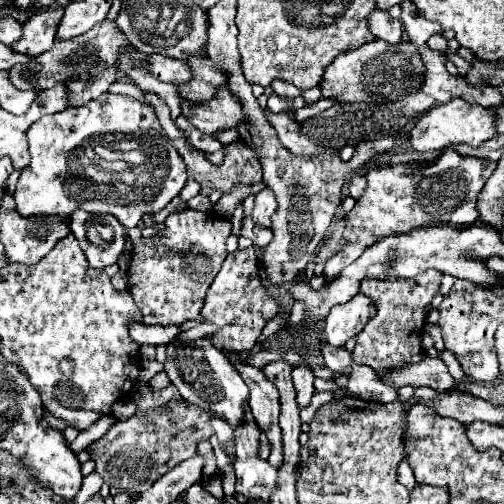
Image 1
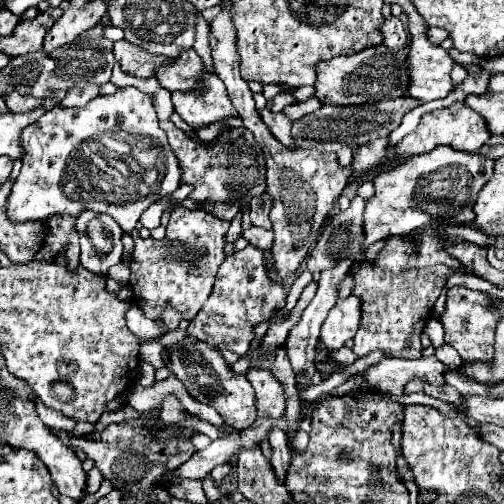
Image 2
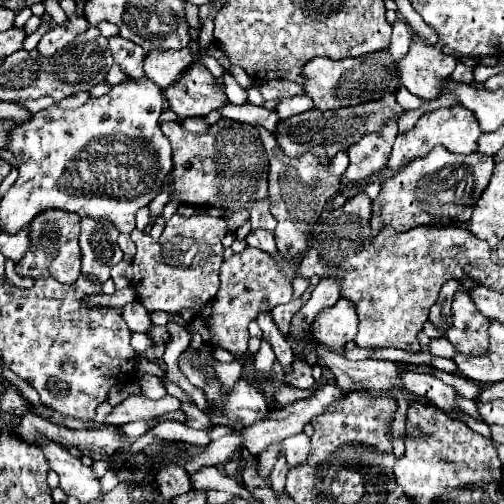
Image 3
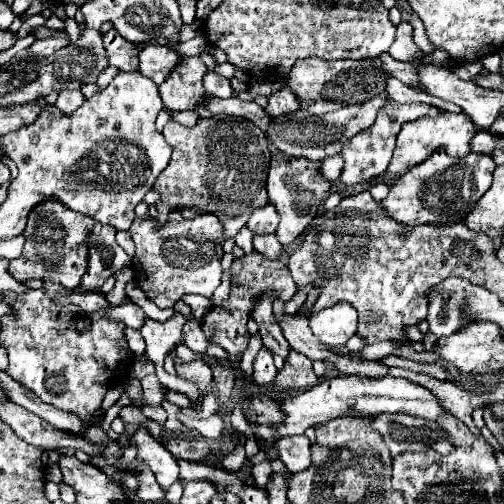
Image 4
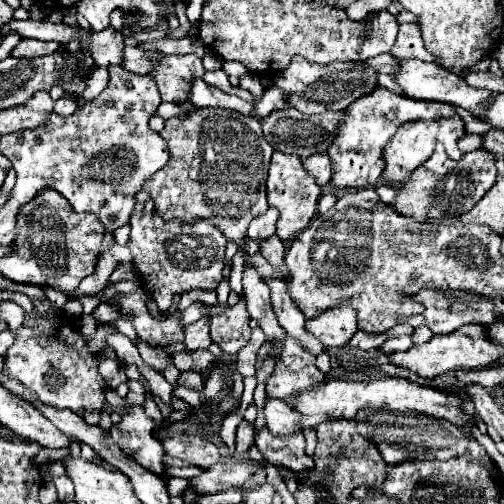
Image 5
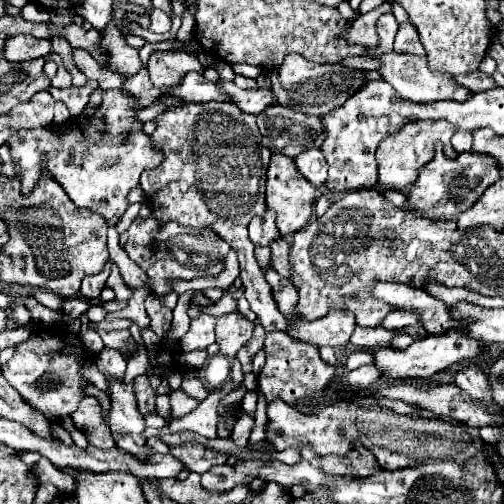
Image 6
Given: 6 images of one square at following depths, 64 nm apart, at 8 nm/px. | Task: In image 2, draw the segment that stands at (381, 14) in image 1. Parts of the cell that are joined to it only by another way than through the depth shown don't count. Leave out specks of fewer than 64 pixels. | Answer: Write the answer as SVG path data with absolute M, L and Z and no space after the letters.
M390 16L390 18L384 18L384 22L380 24L380 32L384 36L384 44L392 50L396 48L402 48L406 42L408 42L408 32L402 24L402 20Z

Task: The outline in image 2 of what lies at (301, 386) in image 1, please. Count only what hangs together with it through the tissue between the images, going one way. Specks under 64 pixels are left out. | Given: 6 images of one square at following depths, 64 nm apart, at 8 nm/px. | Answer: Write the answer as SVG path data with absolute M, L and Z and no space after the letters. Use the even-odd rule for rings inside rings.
M434 148L424 156L410 156L402 164L380 172L374 182L374 196L366 200L362 214L364 248L388 236L406 236L420 226L464 226L474 222L474 204L482 186L490 180L494 160L482 154ZM352 254L341 256L338 264L332 270L326 270L326 272L321 273L320 286L318 286L318 292L316 292L314 300L304 310L302 320L288 334L286 350L288 350L288 358L290 358L290 364L292 364L296 376L304 376L304 378L310 380L312 374L316 372L316 368L314 368L314 346L316 346L316 342L320 338L320 326L326 320L326 314L330 312L330 308L336 304L336 296L332 296L332 292L336 292L336 284L346 277L353 260L354 256Z

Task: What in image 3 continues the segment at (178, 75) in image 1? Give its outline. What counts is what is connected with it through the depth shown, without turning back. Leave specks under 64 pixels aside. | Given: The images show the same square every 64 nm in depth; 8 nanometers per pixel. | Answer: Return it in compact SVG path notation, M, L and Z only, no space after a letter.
M120 36L108 38L108 46L112 50L114 62L120 66L120 70L124 74L128 74L130 78L142 78L144 76L144 58L146 58L144 48L140 48L134 42L128 42Z

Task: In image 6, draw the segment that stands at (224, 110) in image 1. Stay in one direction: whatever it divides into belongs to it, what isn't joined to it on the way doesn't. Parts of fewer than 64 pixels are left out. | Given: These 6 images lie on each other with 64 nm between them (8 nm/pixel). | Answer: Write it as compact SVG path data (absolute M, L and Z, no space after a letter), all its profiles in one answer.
M154 52L148 60L150 80L162 92L162 96L168 96L168 88L178 86L186 72L192 70L202 74L204 66L190 52Z

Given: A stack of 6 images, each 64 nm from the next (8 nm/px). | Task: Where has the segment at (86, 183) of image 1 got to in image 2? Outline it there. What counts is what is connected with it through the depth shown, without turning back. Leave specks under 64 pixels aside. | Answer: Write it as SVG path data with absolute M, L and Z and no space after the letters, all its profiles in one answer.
M120 88L112 96L98 96L86 108L54 108L22 132L22 172L8 198L12 220L44 220L56 214L78 216L84 210L110 214L124 232L132 232L140 214L154 202L172 194L182 180L178 158L174 156L164 130L158 126L152 98L136 88Z

